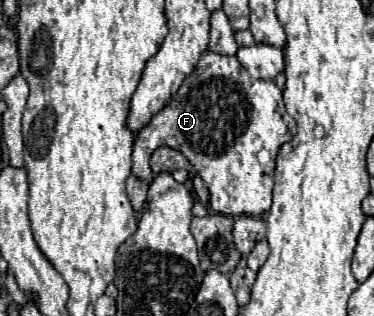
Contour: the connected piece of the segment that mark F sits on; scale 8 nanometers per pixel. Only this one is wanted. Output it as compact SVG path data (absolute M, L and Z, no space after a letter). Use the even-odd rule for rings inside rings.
M205 51L195 67L195 71L181 83L179 91L171 101L151 117L151 121L137 133L133 147L133 173L145 179L145 169L149 167L149 157L157 147L173 147L185 155L191 163L189 181L199 175L209 189L209 209L221 215L253 215L259 217L271 207L273 191L273 169L279 147L285 141L291 141L297 133L295 119L285 111L281 89L271 79L255 79L239 65L237 57L219 55ZM261 151L267 151L267 157L259 157Z

